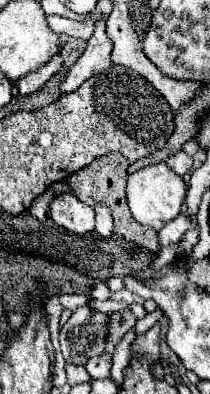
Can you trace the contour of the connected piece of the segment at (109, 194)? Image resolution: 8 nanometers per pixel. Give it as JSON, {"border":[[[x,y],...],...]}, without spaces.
{"border":[[[106,154],[100,160],[74,172],[68,178],[68,182],[82,202],[90,206],[98,202],[108,204],[112,216],[116,218],[116,210],[120,210],[120,206],[128,206],[126,176],[128,176],[128,162],[124,160],[124,156]]]}

